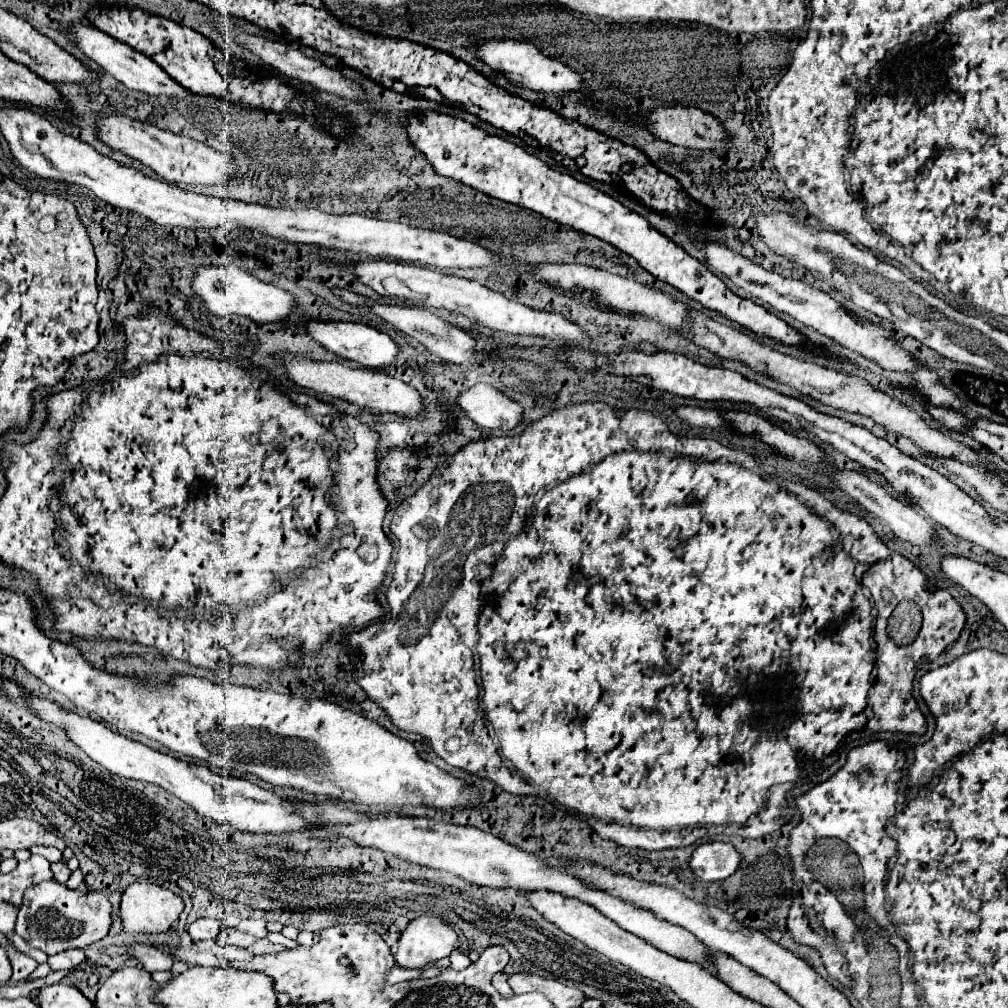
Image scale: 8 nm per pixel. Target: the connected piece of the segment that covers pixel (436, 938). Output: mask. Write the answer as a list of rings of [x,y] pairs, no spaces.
[[[422,915],[408,923],[394,955],[396,965],[404,969],[426,967],[432,961],[448,957],[456,949],[458,935],[440,917]]]

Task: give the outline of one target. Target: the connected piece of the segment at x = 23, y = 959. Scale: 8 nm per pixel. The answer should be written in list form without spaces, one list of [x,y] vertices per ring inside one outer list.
[[[6,949],[10,961],[12,961],[12,967],[14,967],[14,975],[12,975],[12,981],[18,983],[18,981],[28,981],[28,977],[32,975],[32,971],[38,967],[38,961],[30,959],[28,955],[24,953],[16,953],[12,949]]]

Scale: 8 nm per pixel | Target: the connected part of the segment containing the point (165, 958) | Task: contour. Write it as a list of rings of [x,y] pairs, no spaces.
[[[136,945],[136,947],[108,947],[106,949],[108,955],[120,955],[120,953],[130,953],[134,955],[138,961],[142,961],[144,969],[148,973],[154,973],[154,971],[170,971],[174,961],[170,955],[166,955],[164,951],[160,949],[154,949],[154,947],[146,947],[146,945]]]

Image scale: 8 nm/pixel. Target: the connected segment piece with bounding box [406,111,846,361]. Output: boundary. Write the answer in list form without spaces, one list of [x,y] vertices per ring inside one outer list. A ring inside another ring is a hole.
[[[422,111],[420,119],[414,115],[408,115],[406,129],[408,129],[410,141],[426,155],[426,159],[432,163],[432,167],[440,175],[446,175],[464,185],[470,185],[490,197],[496,197],[520,207],[528,207],[556,223],[570,225],[578,231],[594,235],[602,241],[608,241],[616,249],[632,255],[656,279],[670,283],[672,287],[682,291],[686,297],[698,301],[702,307],[728,317],[730,321],[750,329],[758,337],[768,337],[782,345],[794,345],[816,357],[846,361],[820,345],[810,345],[800,331],[790,327],[786,321],[778,319],[772,311],[764,309],[762,305],[756,305],[748,299],[740,299],[738,295],[734,295],[698,259],[690,257],[680,245],[676,245],[666,235],[658,233],[644,217],[630,211],[620,201],[590,187],[590,183],[578,181],[568,173],[550,169],[544,161],[536,159],[534,155],[528,155],[522,147],[510,141],[504,141],[500,137],[492,137],[486,131],[462,119],[456,119],[452,115],[440,115],[434,111]]]

